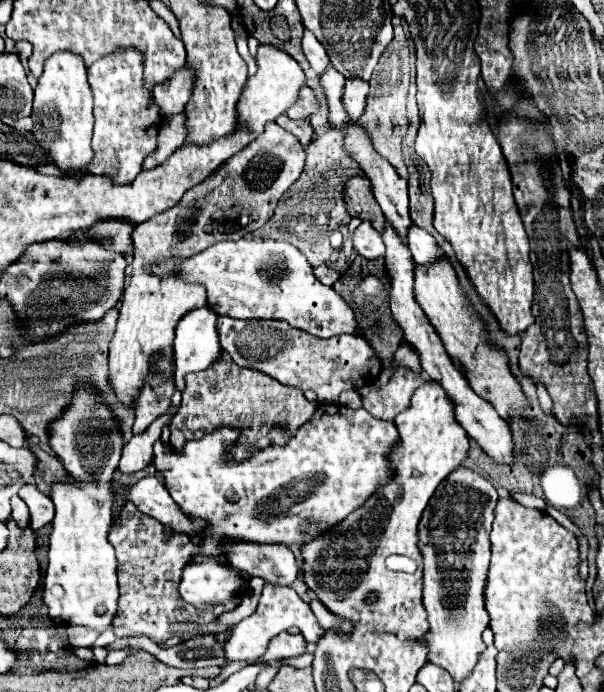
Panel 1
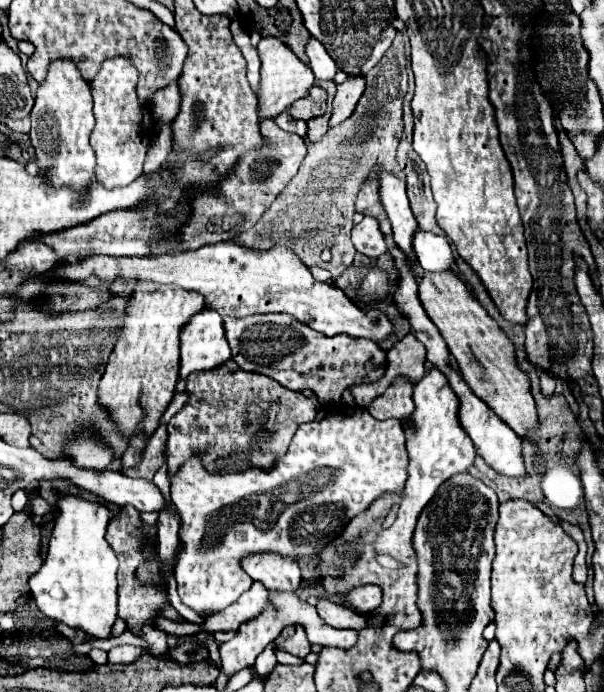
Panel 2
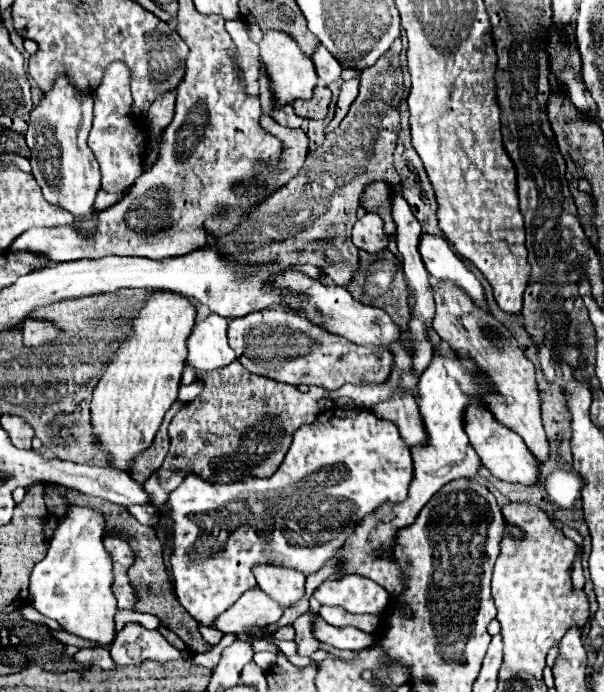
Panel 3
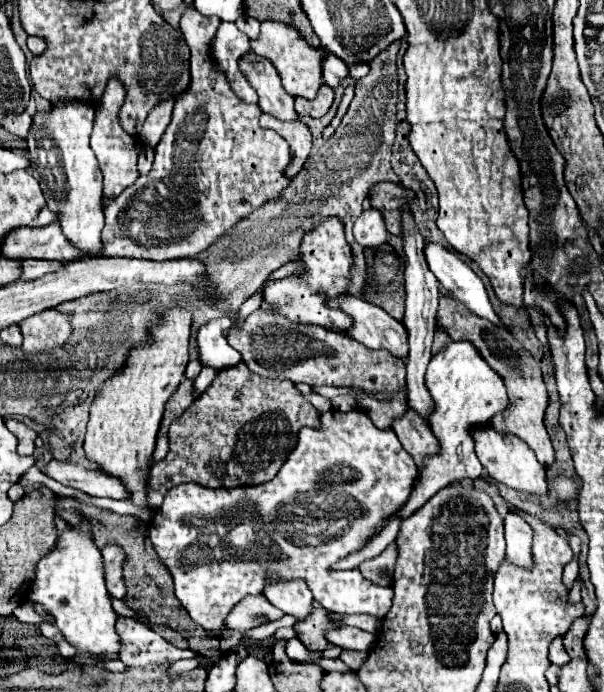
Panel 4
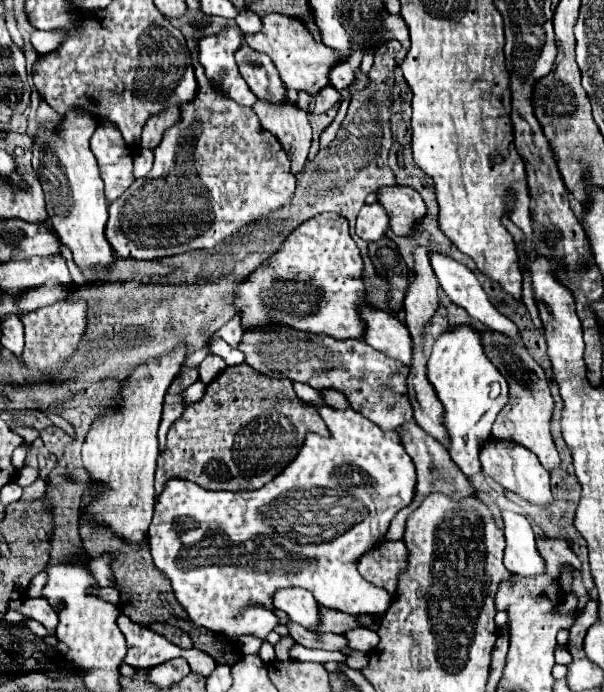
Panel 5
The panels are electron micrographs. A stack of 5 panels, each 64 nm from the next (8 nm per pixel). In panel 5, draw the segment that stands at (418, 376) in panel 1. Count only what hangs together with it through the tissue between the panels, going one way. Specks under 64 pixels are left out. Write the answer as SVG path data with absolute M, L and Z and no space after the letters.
M412 420L412 424L404 424L404 428L398 428L400 432L400 440L404 440L404 448L406 452L410 454L410 458L414 460L416 464L416 472L418 472L418 486L416 486L416 496L412 500L410 506L402 508L394 518L392 518L392 524L388 528L388 536L384 536L384 540L400 540L402 534L404 534L404 524L406 524L406 518L422 504L422 500L432 494L432 492L442 492L442 494L462 494L462 496L476 496L476 490L470 486L468 478L456 468L456 464L450 460L446 448L432 436L428 436L428 432L424 432L416 420Z

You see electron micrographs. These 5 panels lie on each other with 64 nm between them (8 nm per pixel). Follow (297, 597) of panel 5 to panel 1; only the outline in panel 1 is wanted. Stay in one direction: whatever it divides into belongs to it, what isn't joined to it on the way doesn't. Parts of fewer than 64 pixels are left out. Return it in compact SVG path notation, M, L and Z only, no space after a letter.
M224 542L224 556L234 568L260 576L266 582L290 586L298 578L298 564L290 546L284 544L244 544Z

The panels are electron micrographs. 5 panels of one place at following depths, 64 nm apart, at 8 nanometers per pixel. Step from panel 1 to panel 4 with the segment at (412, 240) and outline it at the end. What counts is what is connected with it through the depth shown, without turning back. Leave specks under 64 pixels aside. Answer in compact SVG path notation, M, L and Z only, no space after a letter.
M426 242L424 256L432 274L456 300L466 304L466 308L476 316L500 324L500 318L492 310L482 280L472 272L470 266L466 266L454 252L438 242Z

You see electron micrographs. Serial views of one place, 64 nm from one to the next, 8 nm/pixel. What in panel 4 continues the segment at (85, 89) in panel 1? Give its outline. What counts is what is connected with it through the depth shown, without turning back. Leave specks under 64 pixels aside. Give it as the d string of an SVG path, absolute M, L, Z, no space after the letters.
M80 100L52 104L48 112L36 112L26 142L30 150L30 172L40 182L48 208L60 218L60 226L72 244L94 256L100 250L100 232L104 228L102 208L102 172L88 144L94 126L94 108Z

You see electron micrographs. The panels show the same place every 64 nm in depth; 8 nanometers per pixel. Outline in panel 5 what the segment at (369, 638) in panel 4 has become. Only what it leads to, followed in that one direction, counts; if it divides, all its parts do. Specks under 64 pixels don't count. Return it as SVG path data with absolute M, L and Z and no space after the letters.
M352 628L352 632L346 632L344 638L348 640L350 650L360 650L360 652L370 652L380 642L378 634L368 628Z

